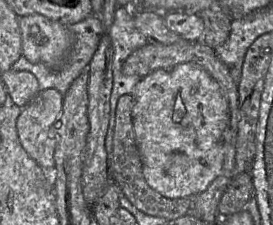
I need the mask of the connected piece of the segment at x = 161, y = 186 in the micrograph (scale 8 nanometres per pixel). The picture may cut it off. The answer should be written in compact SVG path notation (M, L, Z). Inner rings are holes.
M193 62L180 63L173 68L157 69L143 77L134 87L131 94L134 98L132 122L135 141L142 162L143 176L147 184L156 192L169 199L194 198L204 192L208 186L222 173L224 164L223 132L228 125L227 106L217 81L210 74Z

